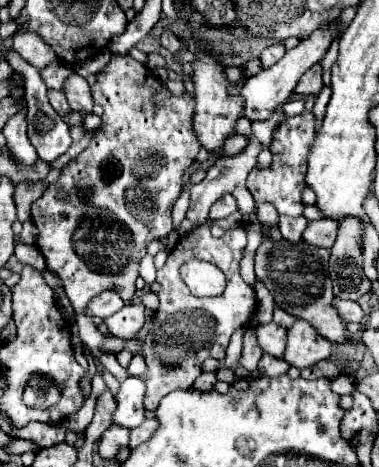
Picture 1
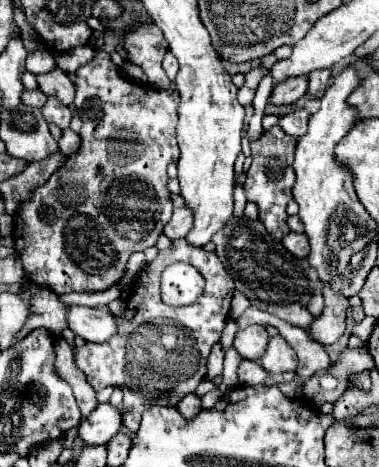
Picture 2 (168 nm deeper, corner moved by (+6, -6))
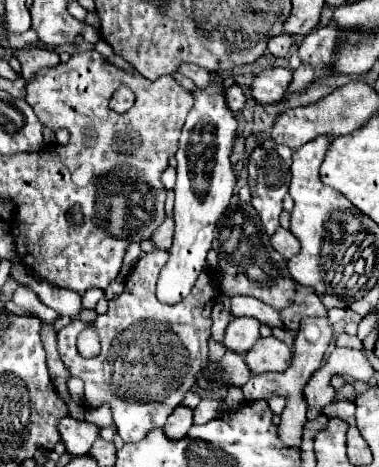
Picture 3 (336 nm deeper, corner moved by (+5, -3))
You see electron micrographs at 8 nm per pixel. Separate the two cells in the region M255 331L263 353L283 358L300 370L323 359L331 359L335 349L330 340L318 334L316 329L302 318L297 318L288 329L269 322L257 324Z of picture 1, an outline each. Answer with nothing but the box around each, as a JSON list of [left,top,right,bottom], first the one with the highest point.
[[283,318,334,370],[255,322,288,358]]

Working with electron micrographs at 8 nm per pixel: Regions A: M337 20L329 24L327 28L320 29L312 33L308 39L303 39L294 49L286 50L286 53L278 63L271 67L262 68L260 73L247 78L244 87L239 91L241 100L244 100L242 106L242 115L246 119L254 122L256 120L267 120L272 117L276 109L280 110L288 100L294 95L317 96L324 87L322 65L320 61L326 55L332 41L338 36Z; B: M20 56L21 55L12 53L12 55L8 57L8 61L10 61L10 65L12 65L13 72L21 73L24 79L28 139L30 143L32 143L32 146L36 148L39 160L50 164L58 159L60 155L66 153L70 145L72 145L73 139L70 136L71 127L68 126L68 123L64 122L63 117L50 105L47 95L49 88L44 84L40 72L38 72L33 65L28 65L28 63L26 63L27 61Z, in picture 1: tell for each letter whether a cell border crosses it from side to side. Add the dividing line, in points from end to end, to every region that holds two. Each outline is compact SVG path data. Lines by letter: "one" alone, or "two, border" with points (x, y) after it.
A: two, border (319, 63), (316, 62), (297, 81), (293, 88), (295, 94)
B: one

